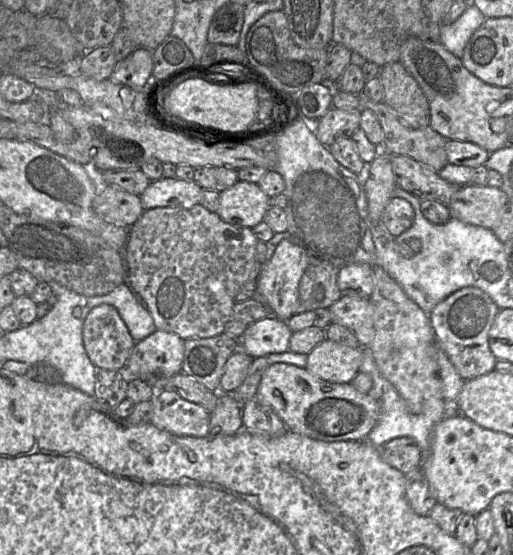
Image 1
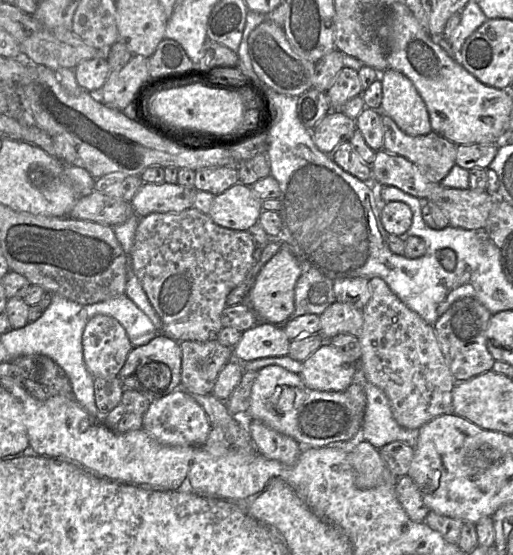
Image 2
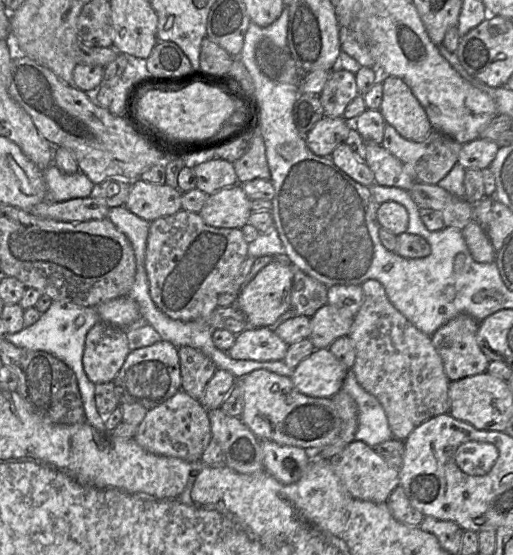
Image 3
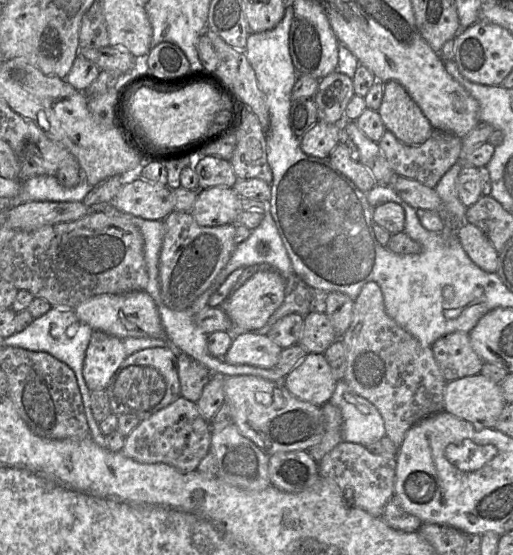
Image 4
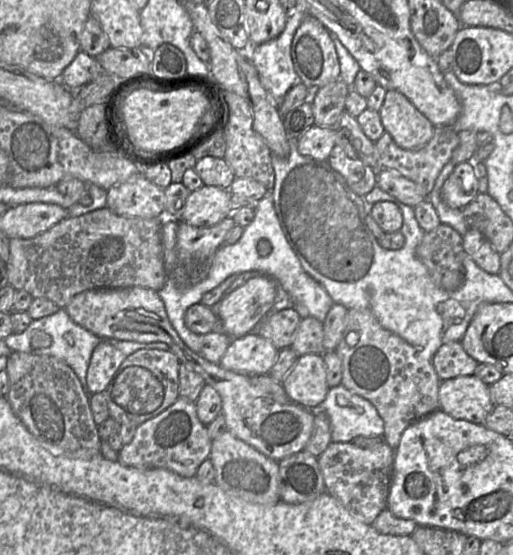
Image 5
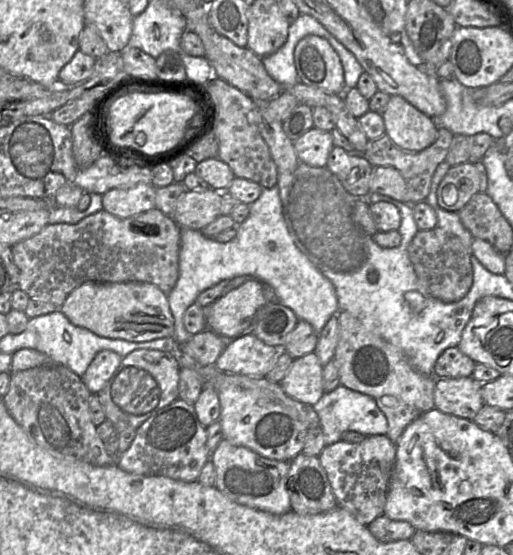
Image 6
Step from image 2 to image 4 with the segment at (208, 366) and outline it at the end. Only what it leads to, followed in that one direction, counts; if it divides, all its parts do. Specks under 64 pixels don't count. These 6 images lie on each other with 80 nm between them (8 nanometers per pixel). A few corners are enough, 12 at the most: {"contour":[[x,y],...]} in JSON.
{"contour":[[185,352],[177,362],[180,395],[197,402],[213,373]]}

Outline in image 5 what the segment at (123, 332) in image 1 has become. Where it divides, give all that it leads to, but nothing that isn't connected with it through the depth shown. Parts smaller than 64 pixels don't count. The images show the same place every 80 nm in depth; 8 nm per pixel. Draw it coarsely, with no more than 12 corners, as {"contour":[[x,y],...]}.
{"contour":[[101,341],[93,350],[86,382],[103,392],[127,356]]}

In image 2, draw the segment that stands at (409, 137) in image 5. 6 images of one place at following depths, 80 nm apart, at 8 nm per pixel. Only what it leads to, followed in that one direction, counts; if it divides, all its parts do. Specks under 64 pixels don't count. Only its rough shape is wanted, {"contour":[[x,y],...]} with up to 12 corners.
{"contour":[[388,68],[378,111],[410,136],[432,131],[414,84]]}

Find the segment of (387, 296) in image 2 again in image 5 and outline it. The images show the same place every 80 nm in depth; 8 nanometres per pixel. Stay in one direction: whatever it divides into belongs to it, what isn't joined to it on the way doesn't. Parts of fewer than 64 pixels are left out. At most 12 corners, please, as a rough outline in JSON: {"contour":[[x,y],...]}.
{"contour":[[348,310],[341,384],[375,406],[394,450],[440,408],[432,361]]}

